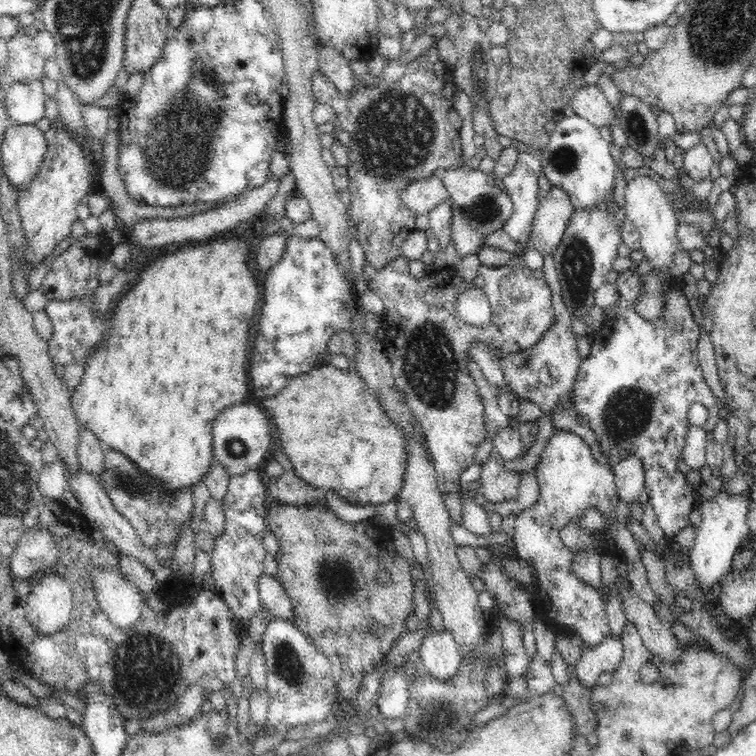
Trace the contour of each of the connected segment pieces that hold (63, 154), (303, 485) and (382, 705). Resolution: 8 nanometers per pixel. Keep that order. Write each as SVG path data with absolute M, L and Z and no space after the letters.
M57 121L44 136L47 148L42 166L35 177L17 192L18 211L22 218L22 229L26 233L22 261L32 267L40 265L58 243L71 234L71 226L78 217L76 207L96 189L92 164L86 160L77 136Z
M285 471L277 479L267 478L266 490L269 498L284 504L306 506L326 504L326 491L323 488L308 484L292 471Z
M399 669L385 678L377 698L378 709L385 719L404 717L409 704L409 690L413 680L406 677Z

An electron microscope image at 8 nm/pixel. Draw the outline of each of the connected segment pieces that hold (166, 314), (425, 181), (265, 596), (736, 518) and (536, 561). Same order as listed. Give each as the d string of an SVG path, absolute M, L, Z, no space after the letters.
M221 237L210 241L193 242L191 246L186 244L183 250L154 260L142 272L135 282L136 285L115 299L111 314L111 336L102 344L98 344L98 348L90 354L86 360L83 377L71 396L71 407L78 425L83 424L86 430L93 432L99 442L109 450L115 450L127 456L142 471L142 475L151 476L153 481L159 484L157 487L165 492L178 492L182 488L191 488L205 478L214 462L212 458L214 419L224 408L232 404L240 404L251 397L249 372L246 368L248 336L250 336L250 324L258 312L261 299L254 272L248 267L248 262L252 259L250 247L248 240L225 240Z
M432 175L417 180L401 192L404 205L416 216L428 215L436 206L449 200L442 177Z
M262 572L262 576L258 578L258 591L260 591L261 604L271 610L275 619L294 623L296 620L294 603L275 576L268 576Z
M718 490L712 500L702 502L700 525L695 528L694 545L689 548L690 568L694 570L694 578L700 588L710 594L729 572L734 554L738 553L752 534L747 521L748 505L751 500L748 492L733 494L726 490Z
M554 430L544 446L535 468L539 495L533 505L516 514L513 541L518 558L530 562L536 570L534 610L551 624L572 630L586 647L598 646L608 635L606 602L597 588L574 575L572 562L580 551L572 552L560 539L560 530L567 524L580 525L580 518L588 508L595 508L607 520L617 520L615 477L610 467L599 462L584 440L567 431Z

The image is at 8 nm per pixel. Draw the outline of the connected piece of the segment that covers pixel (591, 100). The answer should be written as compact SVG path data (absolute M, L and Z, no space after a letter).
M584 85L572 95L569 102L576 116L584 118L599 129L609 124L612 107L597 85Z

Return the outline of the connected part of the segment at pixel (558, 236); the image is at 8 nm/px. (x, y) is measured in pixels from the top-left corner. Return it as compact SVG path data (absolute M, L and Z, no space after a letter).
M560 187L550 188L548 195L540 199L535 213L531 231L532 247L543 257L553 254L558 249L574 212L566 190Z

